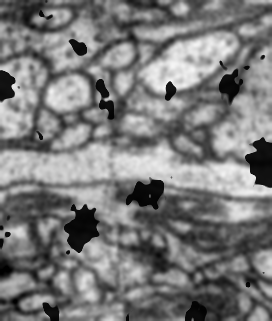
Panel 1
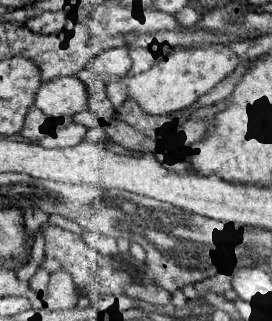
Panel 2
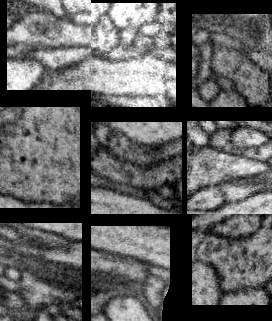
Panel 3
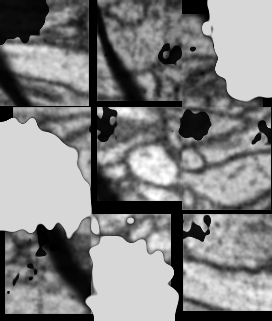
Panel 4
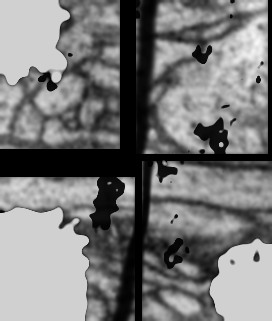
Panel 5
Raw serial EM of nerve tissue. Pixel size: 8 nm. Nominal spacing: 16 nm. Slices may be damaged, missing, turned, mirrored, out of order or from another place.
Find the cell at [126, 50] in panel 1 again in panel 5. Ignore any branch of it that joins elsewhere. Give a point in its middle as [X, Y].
[113, 55]

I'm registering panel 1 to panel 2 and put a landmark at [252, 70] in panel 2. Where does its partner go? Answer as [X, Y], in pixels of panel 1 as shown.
[255, 53]

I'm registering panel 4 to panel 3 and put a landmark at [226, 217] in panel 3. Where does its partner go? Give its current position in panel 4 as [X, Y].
[118, 0]

